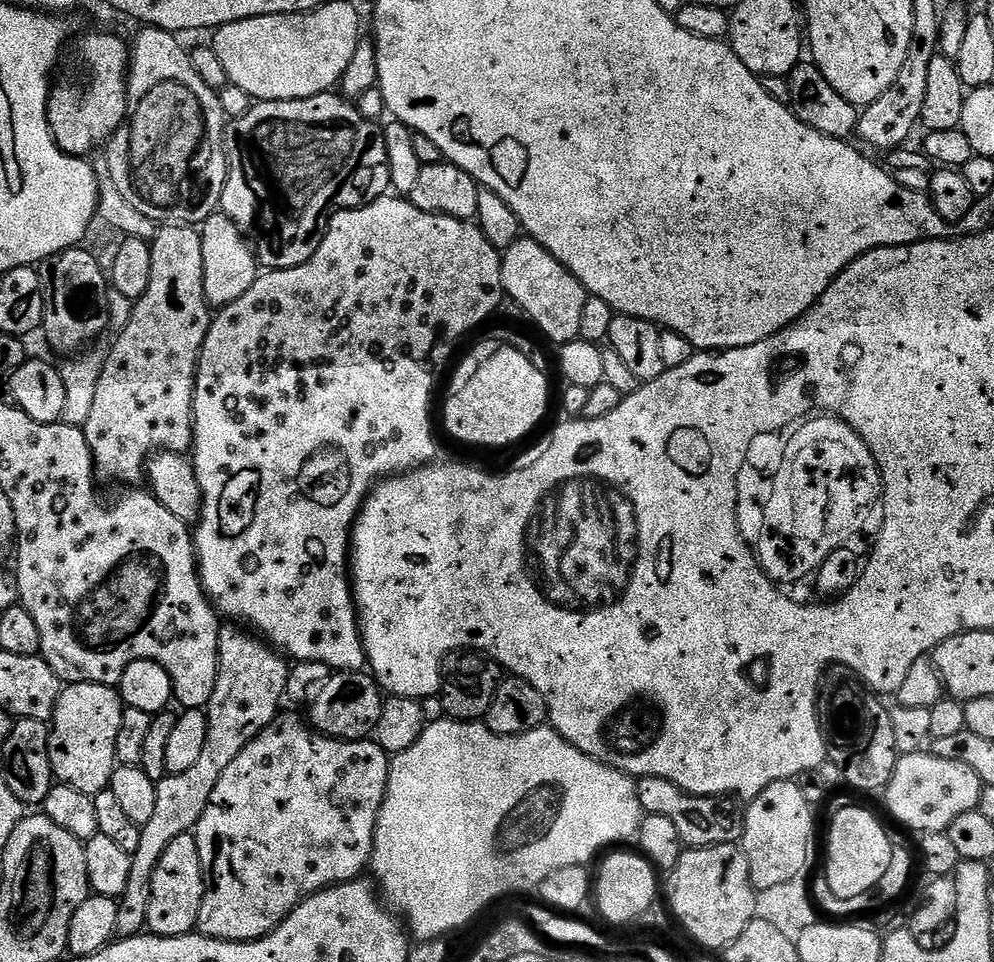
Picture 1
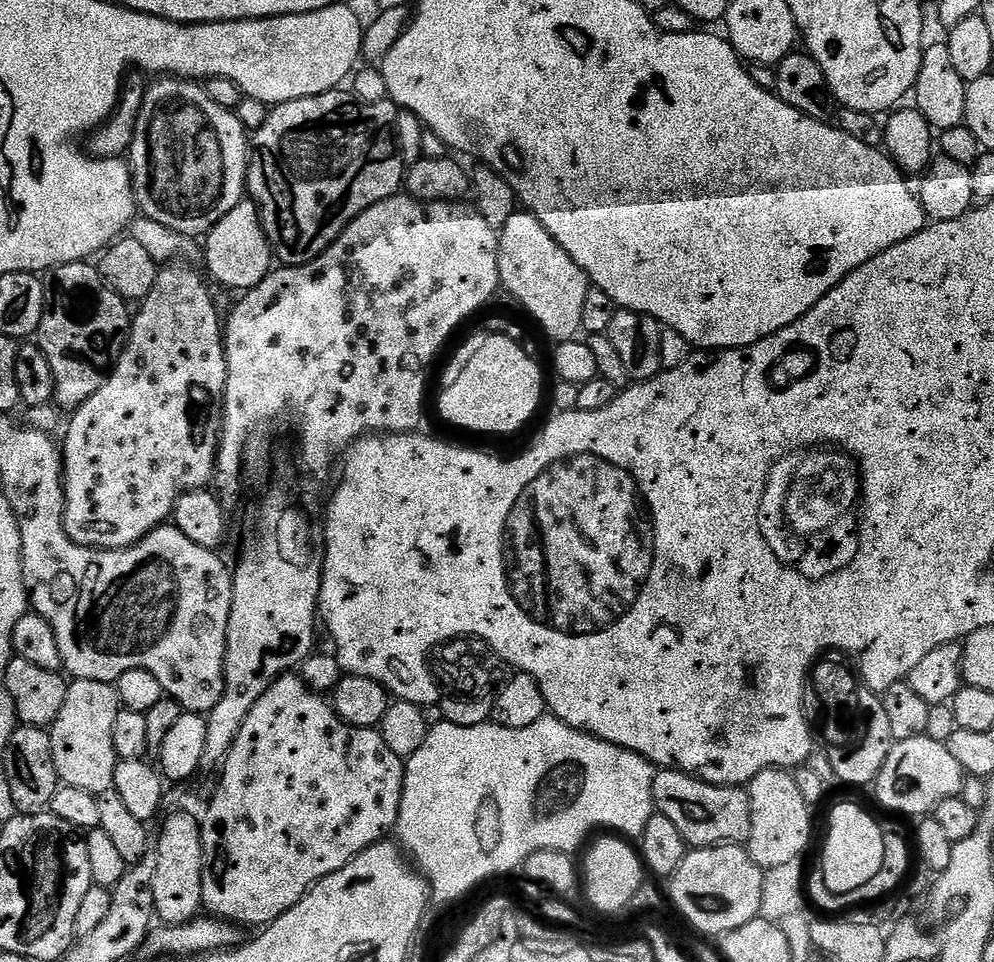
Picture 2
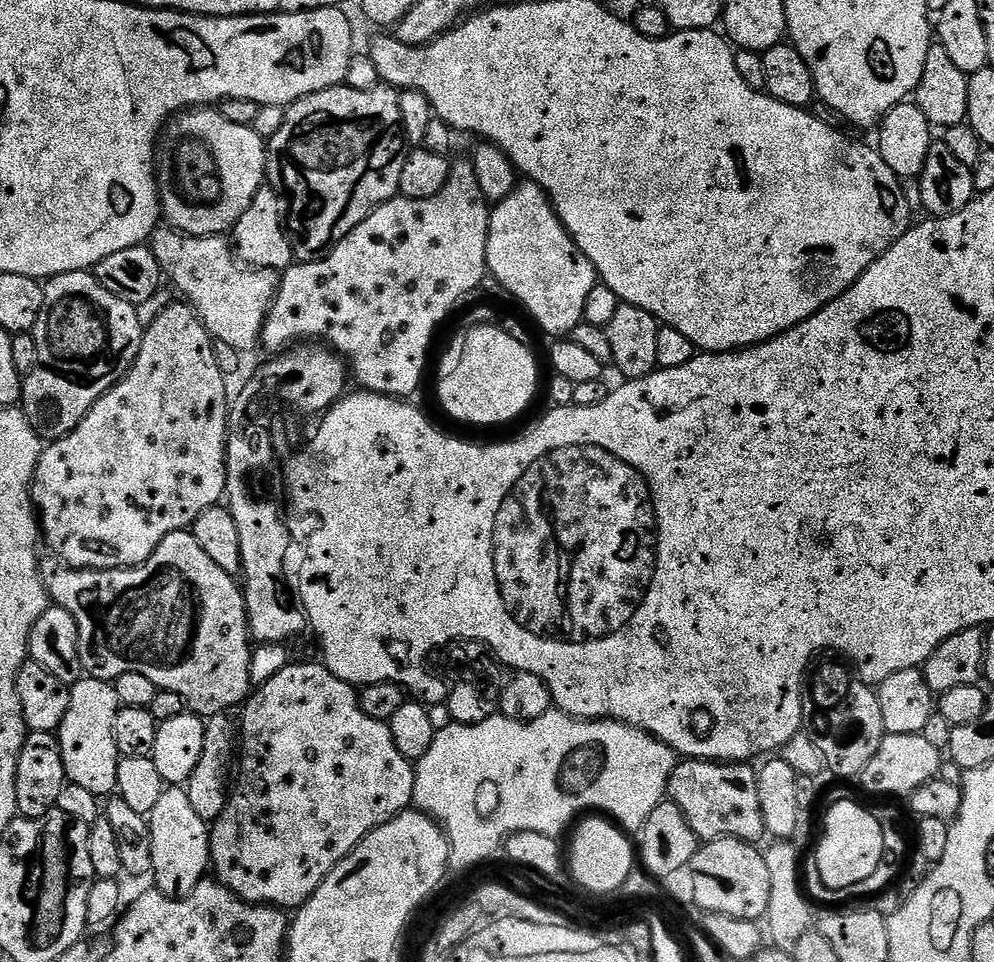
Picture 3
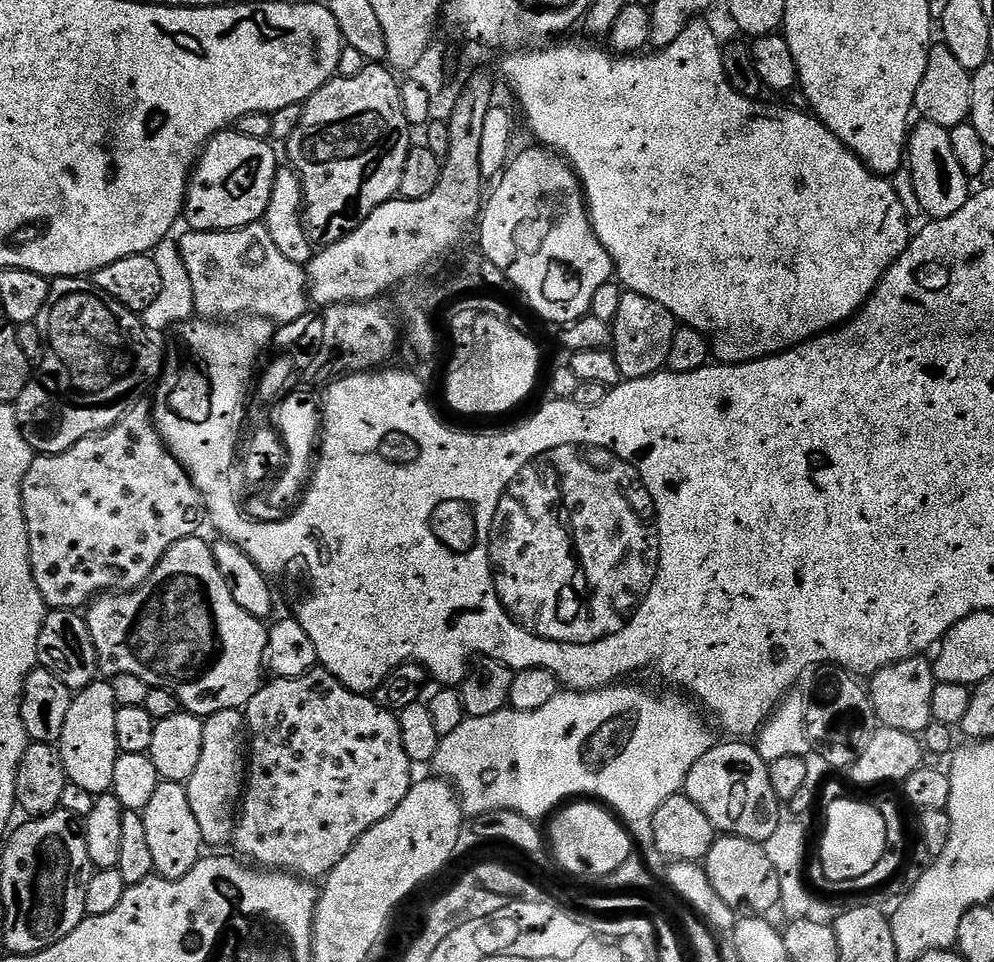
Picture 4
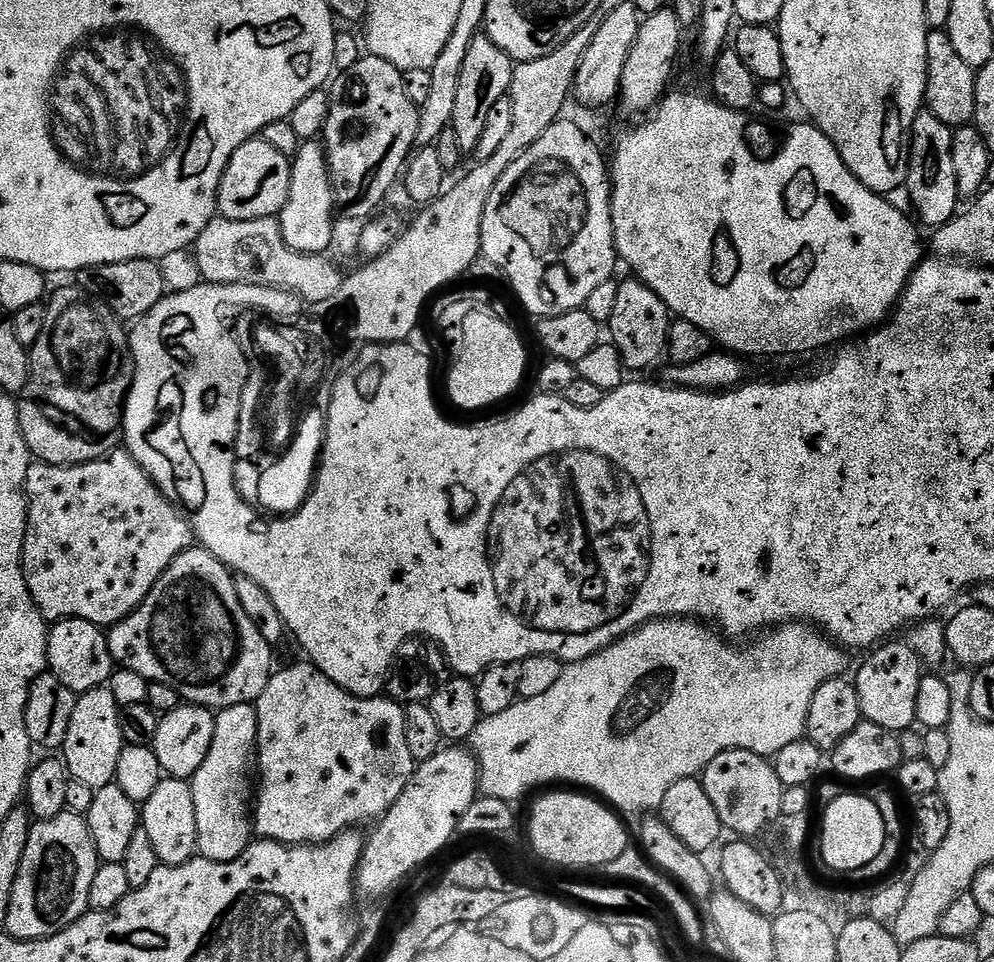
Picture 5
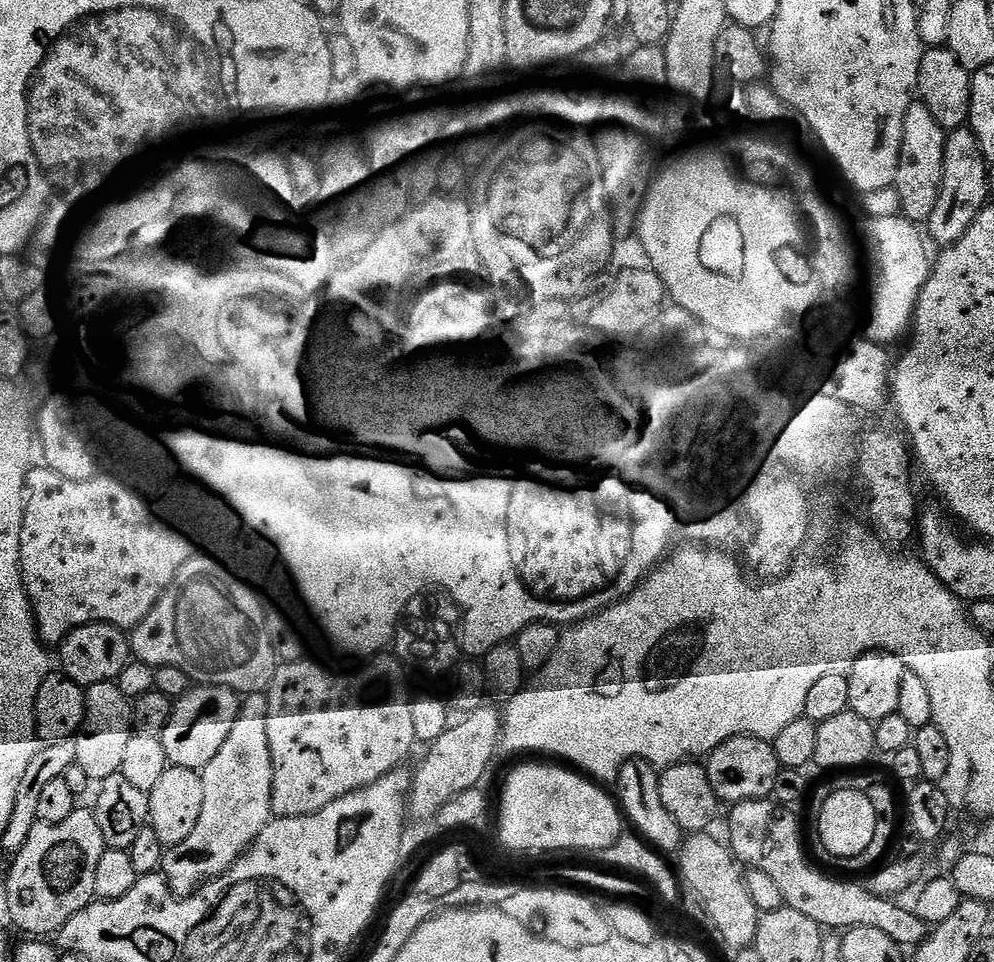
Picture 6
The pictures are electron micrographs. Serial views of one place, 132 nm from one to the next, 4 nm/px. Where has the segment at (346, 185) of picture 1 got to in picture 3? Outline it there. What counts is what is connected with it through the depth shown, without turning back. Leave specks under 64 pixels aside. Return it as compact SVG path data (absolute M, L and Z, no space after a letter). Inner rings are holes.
M347 86L327 88L295 100L286 108L286 122L278 134L266 142L267 183L286 201L286 227L292 239L292 254L299 263L320 260L354 226L387 200L396 199L402 182L402 166L406 155L404 130L401 128L400 92L391 86L370 90L354 90Z

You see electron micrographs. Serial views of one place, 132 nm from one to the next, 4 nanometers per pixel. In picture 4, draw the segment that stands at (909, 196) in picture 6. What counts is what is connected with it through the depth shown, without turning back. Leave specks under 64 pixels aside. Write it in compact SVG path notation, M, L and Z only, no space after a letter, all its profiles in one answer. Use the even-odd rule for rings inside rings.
M920 120L913 123L906 145L906 164L914 178L914 191L918 193L920 210L925 217L928 216L932 220L945 220L954 214L958 214L958 210L962 210L962 206L966 206L970 195L970 187L968 188L970 178L962 170L958 158L954 158L954 146L950 146L949 129L942 126L934 126L934 122L929 120Z

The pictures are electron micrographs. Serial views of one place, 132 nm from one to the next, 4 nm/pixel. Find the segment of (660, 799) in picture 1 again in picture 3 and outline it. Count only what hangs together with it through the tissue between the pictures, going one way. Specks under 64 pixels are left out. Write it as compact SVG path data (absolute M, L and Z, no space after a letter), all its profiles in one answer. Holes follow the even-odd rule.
M684 758L670 774L667 799L686 814L697 840L707 842L721 836L760 842L765 839L762 805L758 802L757 769L748 762L721 762Z

